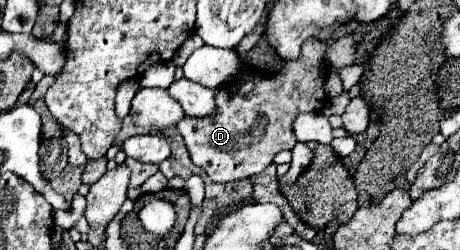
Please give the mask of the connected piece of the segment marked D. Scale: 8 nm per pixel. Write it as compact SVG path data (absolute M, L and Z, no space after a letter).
M311 39L303 45L301 57L297 61L287 61L279 73L269 77L267 73L251 71L251 75L243 77L235 95L229 95L227 87L219 87L215 115L181 119L177 129L185 139L193 165L201 167L211 181L227 183L257 175L273 163L279 151L291 151L297 143L293 135L295 117L299 113L321 111L327 105L327 95L323 91L329 73L323 59L325 49L325 43Z

